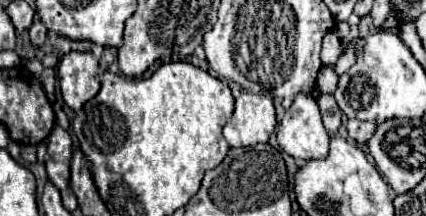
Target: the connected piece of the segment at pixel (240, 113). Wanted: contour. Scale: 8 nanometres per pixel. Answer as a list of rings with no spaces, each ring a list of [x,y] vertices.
[[[242,93],[236,99],[234,115],[224,125],[224,137],[230,147],[248,147],[256,143],[268,143],[268,137],[276,129],[276,113],[272,99],[266,95],[254,95],[254,93]]]

